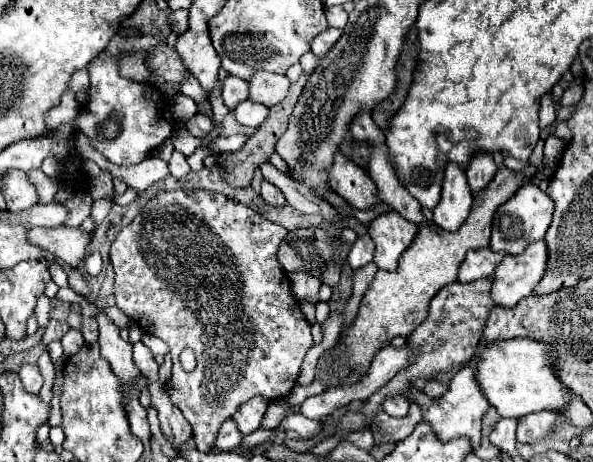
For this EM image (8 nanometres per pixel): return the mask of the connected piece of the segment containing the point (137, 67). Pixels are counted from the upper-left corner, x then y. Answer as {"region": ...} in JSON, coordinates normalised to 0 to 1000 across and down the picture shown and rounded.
{"region":[[[238,115],[207,123],[204,136],[201,136],[201,158],[207,167],[224,171],[224,175],[234,175],[234,180],[248,180],[251,175],[251,154],[241,141],[241,119]]]}

